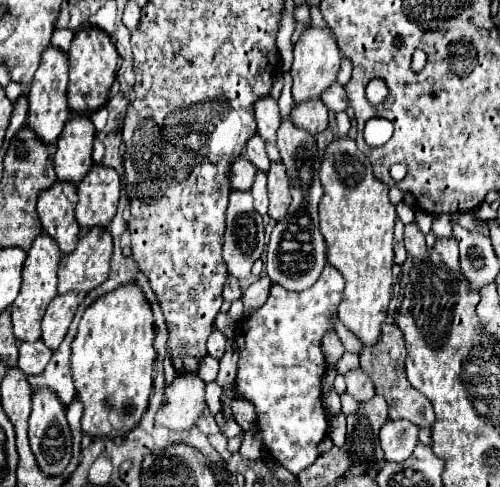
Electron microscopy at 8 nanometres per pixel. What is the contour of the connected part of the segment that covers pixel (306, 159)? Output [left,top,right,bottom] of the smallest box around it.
[267,117,325,291]

